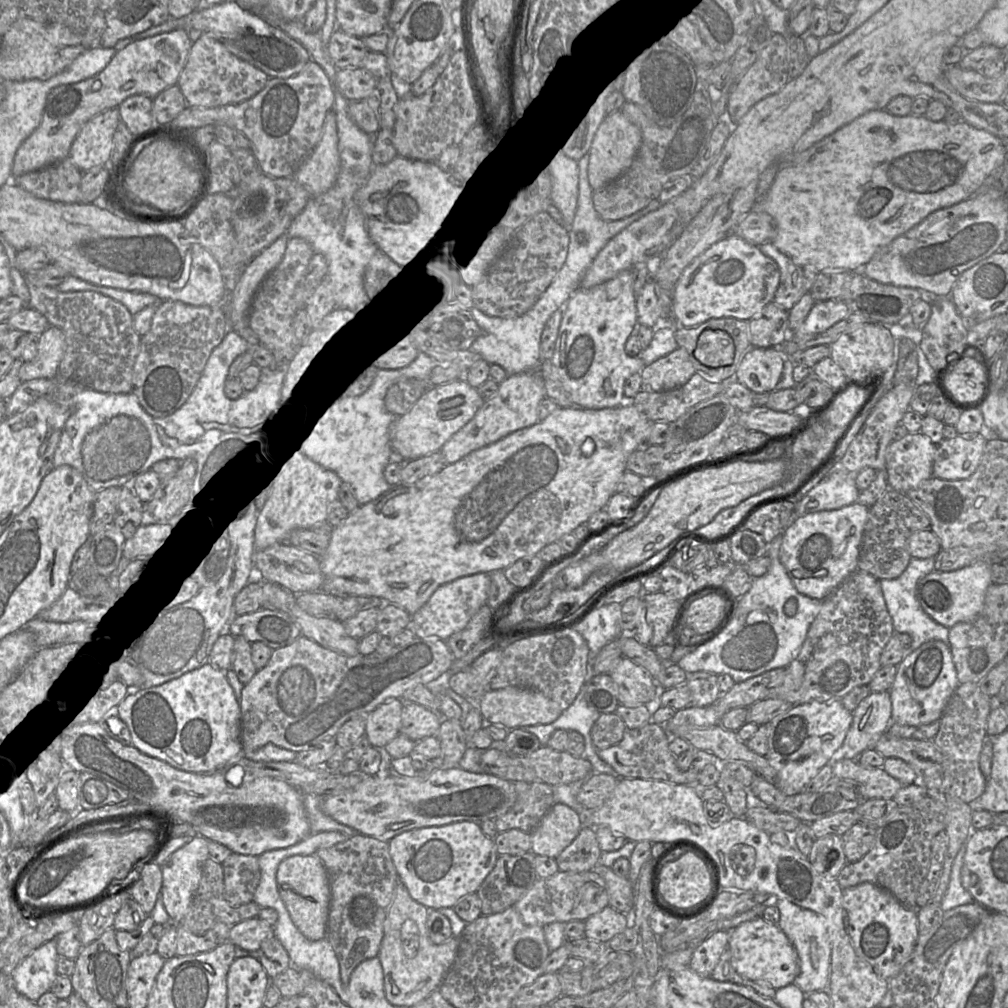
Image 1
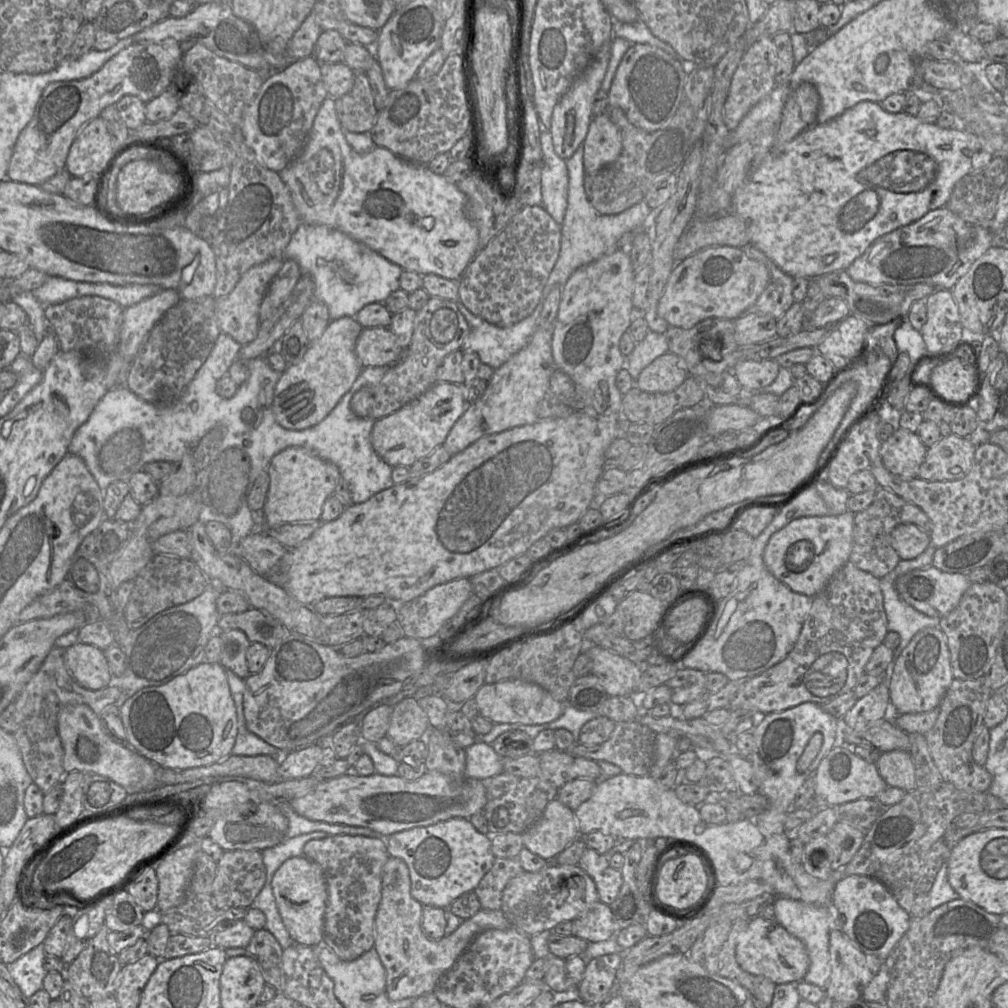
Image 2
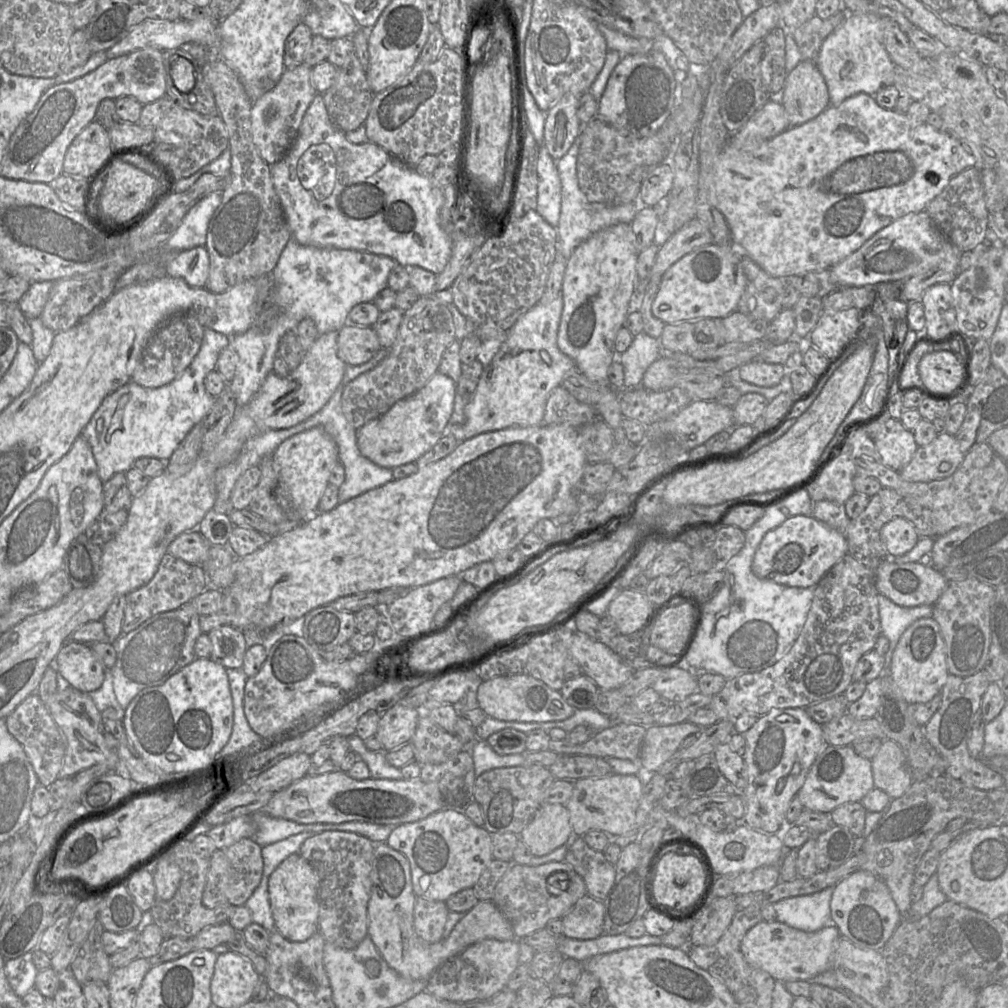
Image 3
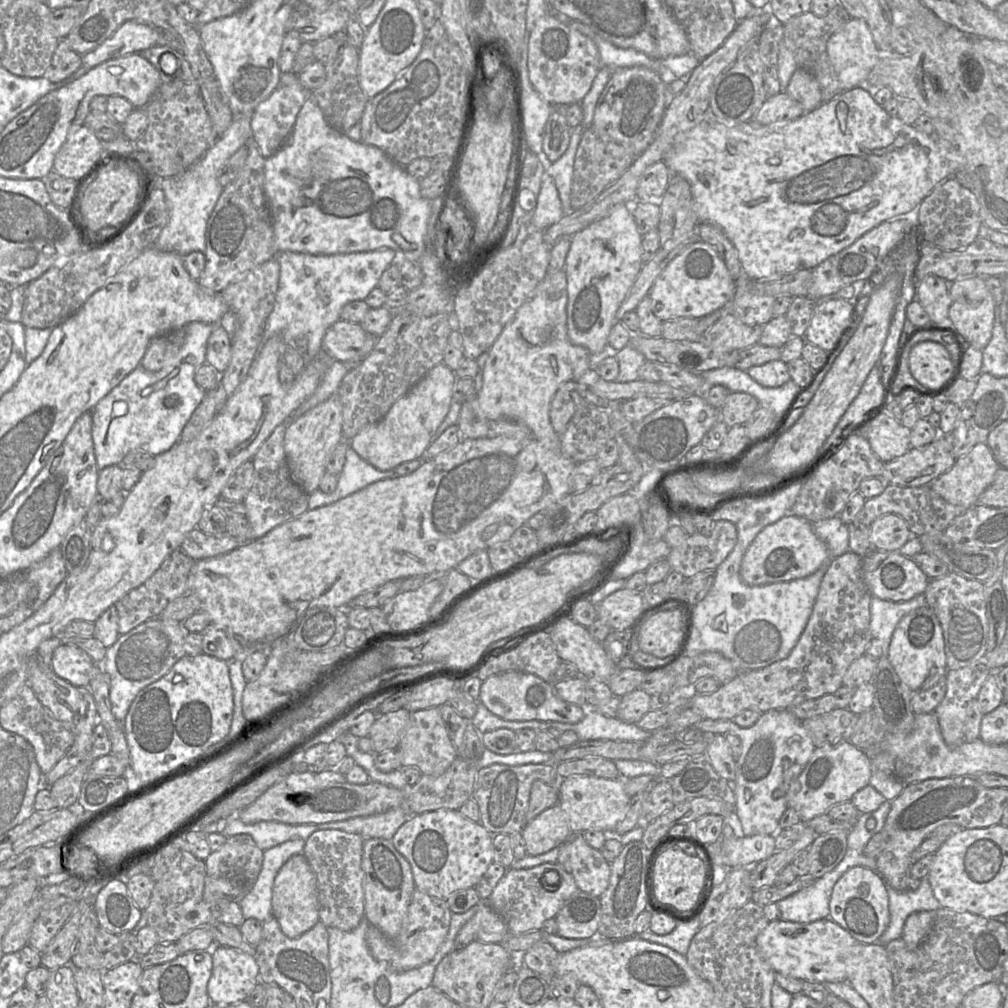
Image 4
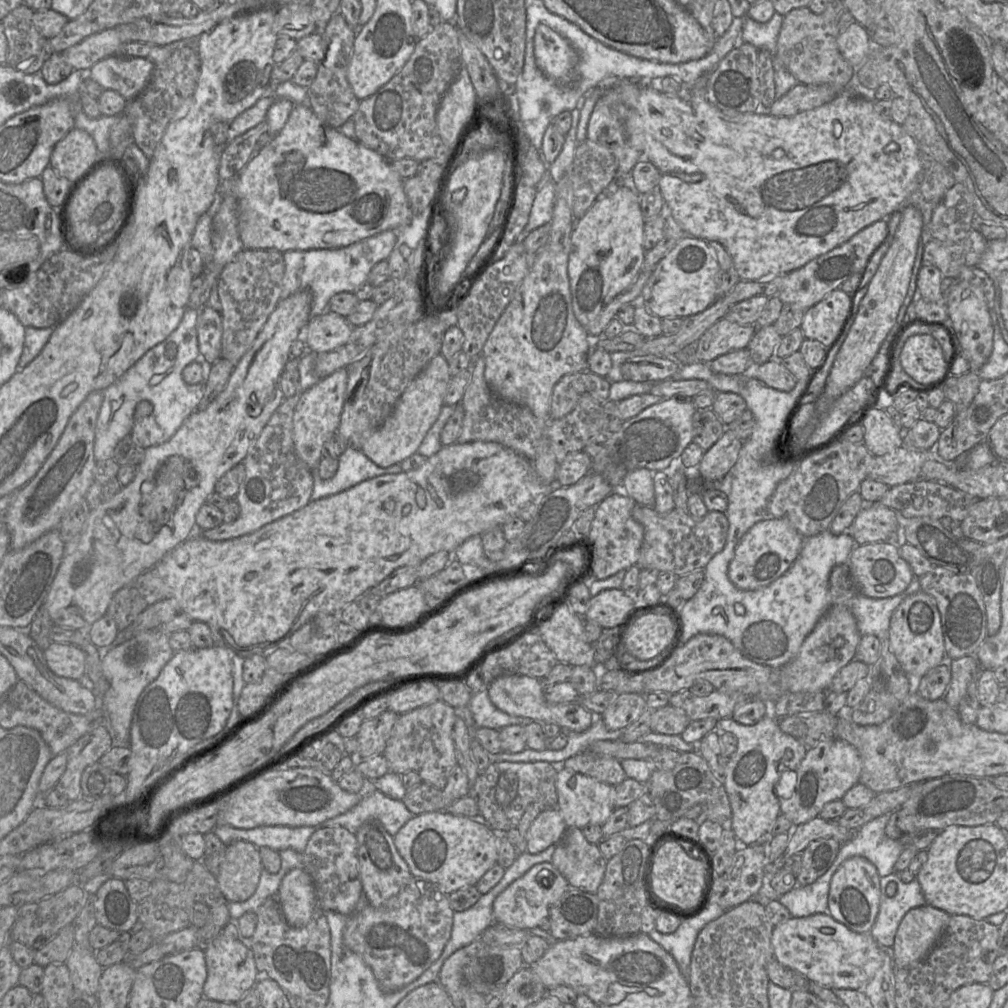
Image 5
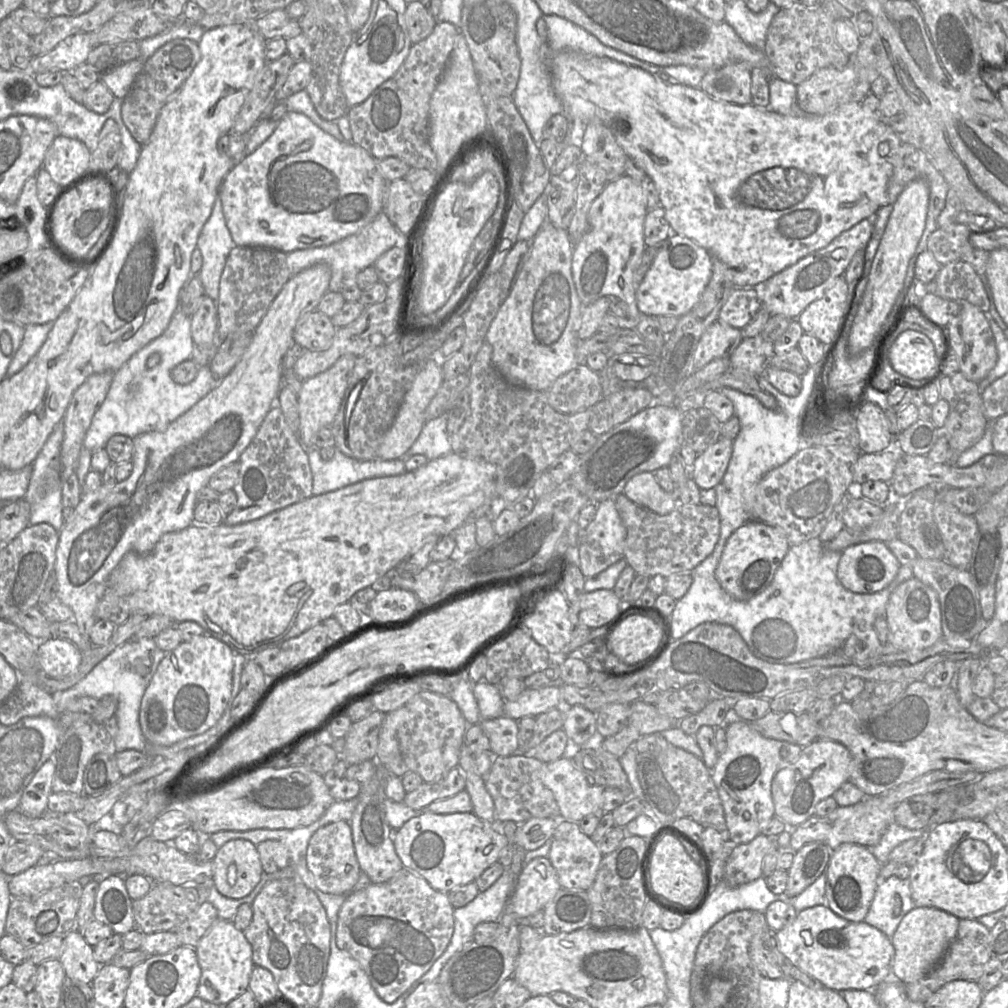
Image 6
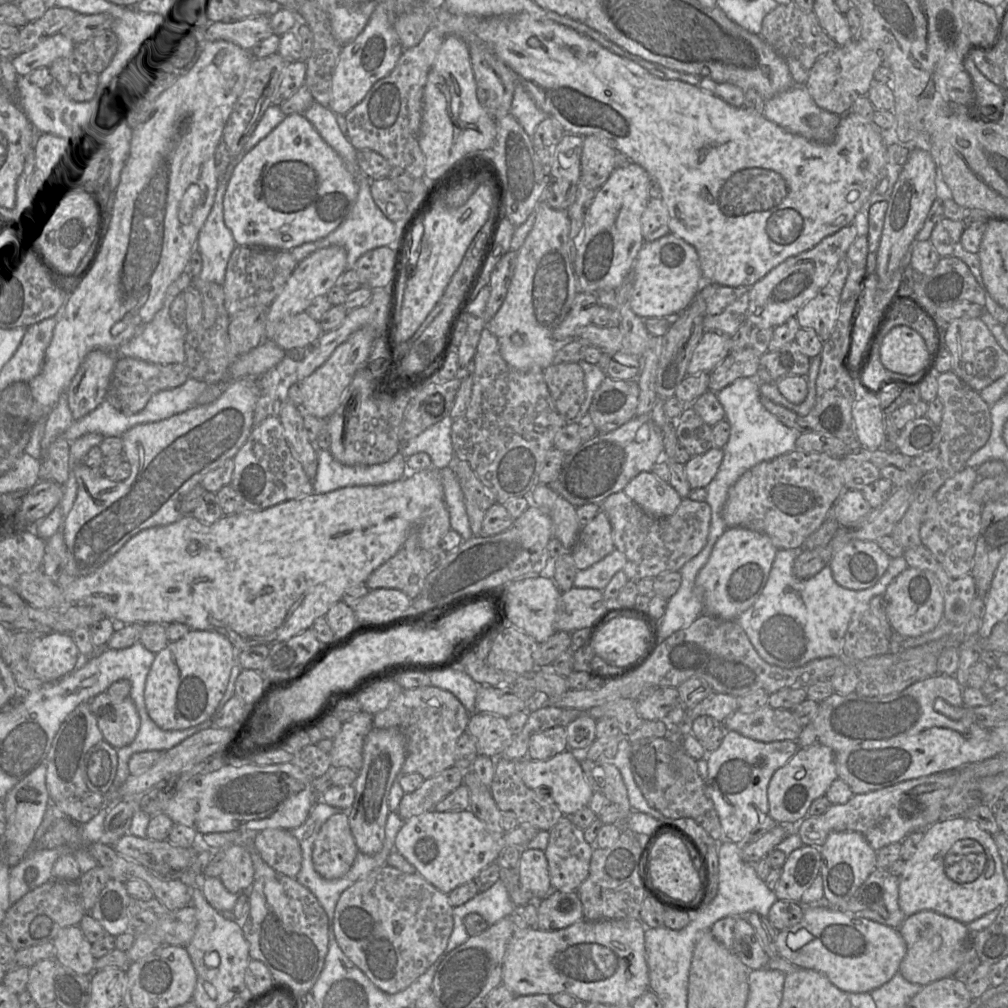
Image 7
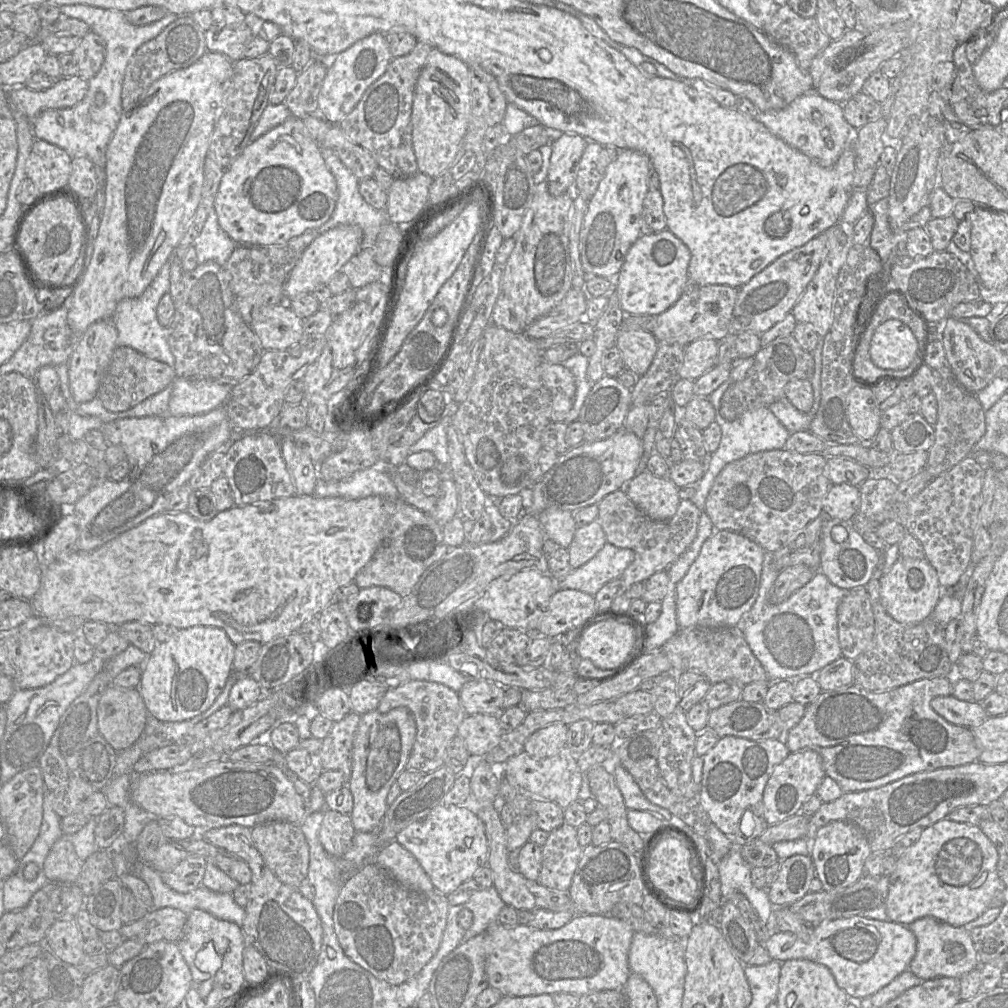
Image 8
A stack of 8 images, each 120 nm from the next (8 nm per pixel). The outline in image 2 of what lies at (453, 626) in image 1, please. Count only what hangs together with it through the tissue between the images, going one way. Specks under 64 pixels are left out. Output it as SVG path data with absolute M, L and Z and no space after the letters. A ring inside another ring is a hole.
M459 578L436 585L421 596L397 605L397 621L400 623L404 636L415 638L422 642L430 642L445 622L453 617L473 593L469 578Z

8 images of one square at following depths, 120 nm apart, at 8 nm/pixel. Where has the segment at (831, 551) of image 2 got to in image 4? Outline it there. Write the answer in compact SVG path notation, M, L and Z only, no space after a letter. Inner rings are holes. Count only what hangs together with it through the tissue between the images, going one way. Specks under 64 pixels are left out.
M789 513L756 535L743 555L739 574L742 581L750 586L790 581L812 574L827 559L827 546L814 533L812 523Z

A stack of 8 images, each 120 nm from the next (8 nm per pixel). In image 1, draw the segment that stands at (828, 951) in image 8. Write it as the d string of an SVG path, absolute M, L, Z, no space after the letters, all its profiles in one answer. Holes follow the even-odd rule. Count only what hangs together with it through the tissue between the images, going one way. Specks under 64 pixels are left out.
M756 917L740 924L729 933L731 965L743 978L779 989L794 982L799 973L797 953L778 925Z

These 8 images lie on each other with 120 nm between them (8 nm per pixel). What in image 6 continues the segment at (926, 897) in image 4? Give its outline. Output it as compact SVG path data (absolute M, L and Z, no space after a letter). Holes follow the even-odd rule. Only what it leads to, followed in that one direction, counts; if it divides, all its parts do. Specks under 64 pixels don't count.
M892 875L880 880L864 921L892 939L902 918L915 907L909 879Z

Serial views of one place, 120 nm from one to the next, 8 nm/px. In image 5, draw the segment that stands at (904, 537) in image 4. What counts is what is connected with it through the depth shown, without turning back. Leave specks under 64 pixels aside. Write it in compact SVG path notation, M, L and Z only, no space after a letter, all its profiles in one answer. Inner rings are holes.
M879 502L865 504L847 532L856 545L886 542L900 529L899 519L901 515Z

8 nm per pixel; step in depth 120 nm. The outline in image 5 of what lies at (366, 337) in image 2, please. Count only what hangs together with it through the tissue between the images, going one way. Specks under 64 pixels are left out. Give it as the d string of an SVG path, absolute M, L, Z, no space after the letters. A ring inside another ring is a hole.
M325 311L307 324L306 346L314 353L331 352L347 343L353 327L346 318Z

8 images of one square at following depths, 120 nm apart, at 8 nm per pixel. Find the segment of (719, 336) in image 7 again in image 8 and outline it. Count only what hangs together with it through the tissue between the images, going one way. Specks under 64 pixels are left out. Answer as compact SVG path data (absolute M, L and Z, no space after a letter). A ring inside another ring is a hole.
M700 338L684 347L684 359L679 369L679 378L696 380L716 365L718 341Z

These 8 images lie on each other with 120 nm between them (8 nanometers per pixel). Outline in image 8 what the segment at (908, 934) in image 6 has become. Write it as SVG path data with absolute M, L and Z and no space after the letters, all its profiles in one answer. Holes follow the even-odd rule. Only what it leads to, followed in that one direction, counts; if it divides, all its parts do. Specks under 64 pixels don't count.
M932 917L920 918L908 927L917 940L916 954L908 970L918 978L924 981L937 977L960 979L973 969L980 967L968 928L955 927Z

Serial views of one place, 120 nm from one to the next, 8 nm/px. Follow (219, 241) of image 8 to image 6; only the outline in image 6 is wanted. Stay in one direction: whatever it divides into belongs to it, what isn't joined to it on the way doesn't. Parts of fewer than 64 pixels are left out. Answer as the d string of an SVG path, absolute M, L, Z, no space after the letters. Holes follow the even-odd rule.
M218 195L196 244L203 258L202 268L197 276L204 287L205 294L216 303L219 299L220 279L228 255L234 246L236 245L223 214L221 197Z

